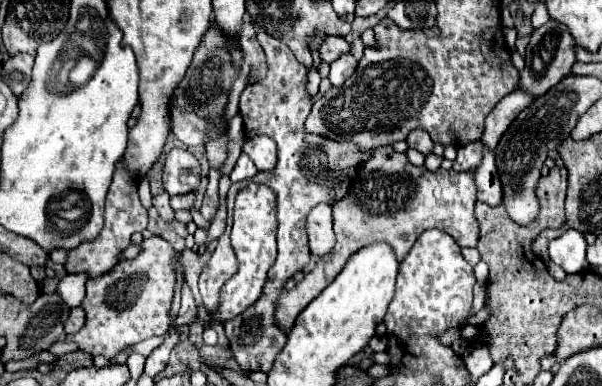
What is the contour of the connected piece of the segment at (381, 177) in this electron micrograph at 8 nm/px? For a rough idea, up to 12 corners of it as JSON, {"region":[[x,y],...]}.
{"region":[[374,149],[332,207],[334,249],[280,293],[276,327],[368,243],[402,261],[426,229],[476,247],[472,171]]}

